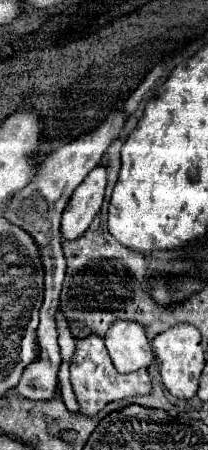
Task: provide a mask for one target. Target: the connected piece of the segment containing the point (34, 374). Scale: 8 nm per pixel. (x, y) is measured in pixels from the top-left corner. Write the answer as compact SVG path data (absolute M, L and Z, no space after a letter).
M44 298L44 306L40 308L40 326L38 326L40 354L38 354L38 360L34 364L30 364L30 368L26 368L26 372L20 378L20 384L16 386L16 392L30 400L52 400L58 394L58 370L62 364L60 346L58 346L58 330L56 330L56 322L54 322L58 300L60 298Z

